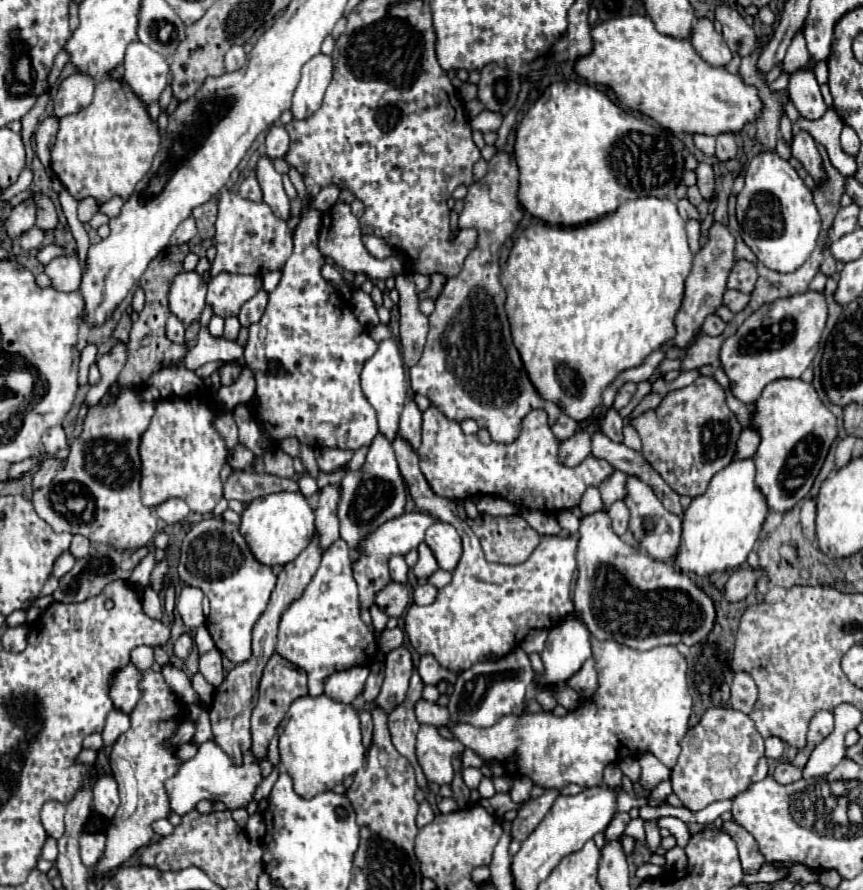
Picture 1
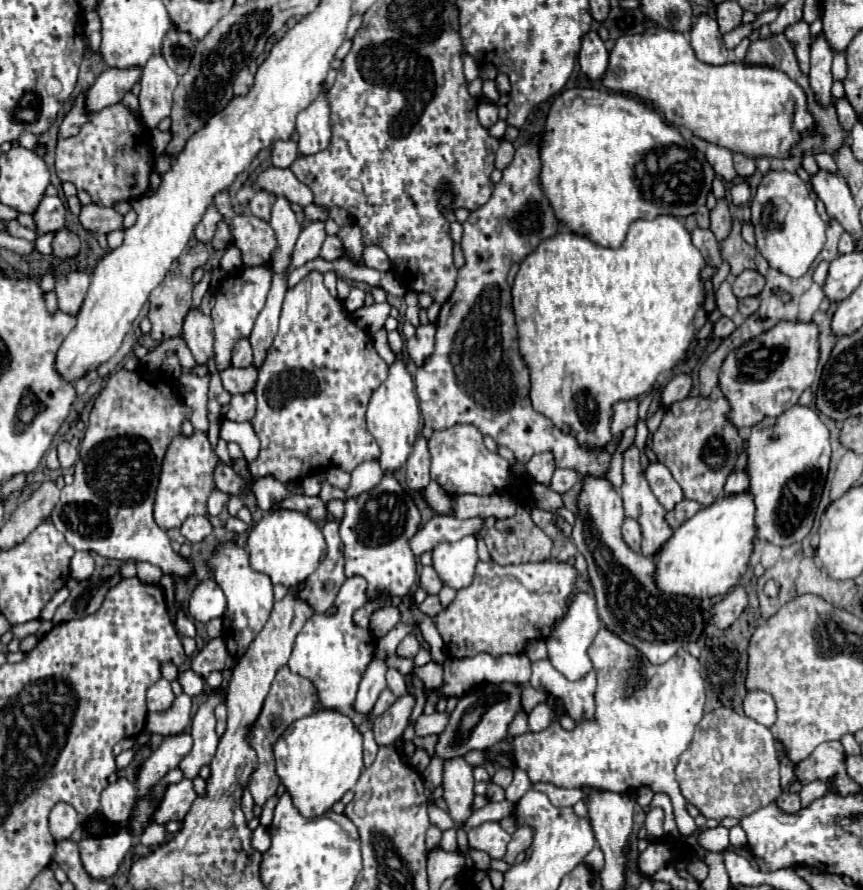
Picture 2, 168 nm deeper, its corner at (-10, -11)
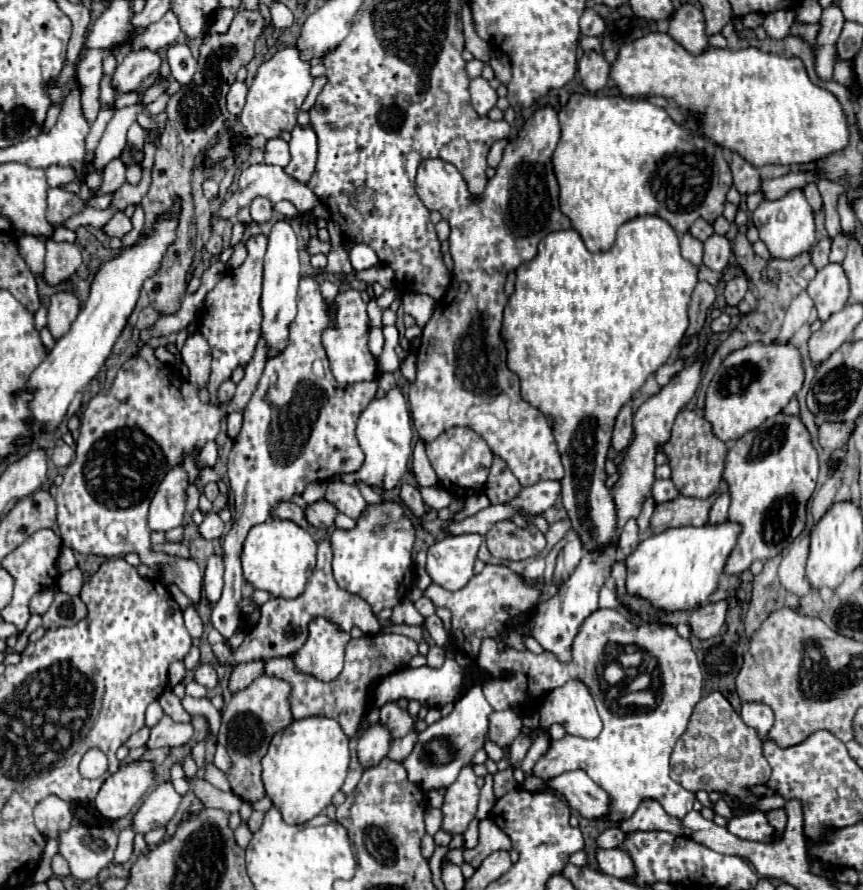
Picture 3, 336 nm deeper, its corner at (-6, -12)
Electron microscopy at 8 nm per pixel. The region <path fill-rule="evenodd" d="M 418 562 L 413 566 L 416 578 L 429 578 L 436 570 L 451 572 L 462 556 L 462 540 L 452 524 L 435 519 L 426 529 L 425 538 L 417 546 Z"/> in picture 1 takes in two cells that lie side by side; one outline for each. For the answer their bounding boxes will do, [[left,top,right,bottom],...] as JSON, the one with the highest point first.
[[423,518,463,573],[413,542,439,578]]

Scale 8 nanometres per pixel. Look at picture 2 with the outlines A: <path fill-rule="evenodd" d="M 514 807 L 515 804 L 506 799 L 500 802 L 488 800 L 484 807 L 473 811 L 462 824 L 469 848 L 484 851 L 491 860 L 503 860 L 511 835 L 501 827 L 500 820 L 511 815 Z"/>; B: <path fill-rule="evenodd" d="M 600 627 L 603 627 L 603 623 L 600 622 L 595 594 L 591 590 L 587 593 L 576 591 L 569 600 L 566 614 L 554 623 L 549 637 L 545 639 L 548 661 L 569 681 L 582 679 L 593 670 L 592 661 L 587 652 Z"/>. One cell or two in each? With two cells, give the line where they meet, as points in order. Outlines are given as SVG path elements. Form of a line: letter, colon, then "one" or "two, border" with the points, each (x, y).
A: two, border (499, 822), (488, 820), (467, 832)
B: one

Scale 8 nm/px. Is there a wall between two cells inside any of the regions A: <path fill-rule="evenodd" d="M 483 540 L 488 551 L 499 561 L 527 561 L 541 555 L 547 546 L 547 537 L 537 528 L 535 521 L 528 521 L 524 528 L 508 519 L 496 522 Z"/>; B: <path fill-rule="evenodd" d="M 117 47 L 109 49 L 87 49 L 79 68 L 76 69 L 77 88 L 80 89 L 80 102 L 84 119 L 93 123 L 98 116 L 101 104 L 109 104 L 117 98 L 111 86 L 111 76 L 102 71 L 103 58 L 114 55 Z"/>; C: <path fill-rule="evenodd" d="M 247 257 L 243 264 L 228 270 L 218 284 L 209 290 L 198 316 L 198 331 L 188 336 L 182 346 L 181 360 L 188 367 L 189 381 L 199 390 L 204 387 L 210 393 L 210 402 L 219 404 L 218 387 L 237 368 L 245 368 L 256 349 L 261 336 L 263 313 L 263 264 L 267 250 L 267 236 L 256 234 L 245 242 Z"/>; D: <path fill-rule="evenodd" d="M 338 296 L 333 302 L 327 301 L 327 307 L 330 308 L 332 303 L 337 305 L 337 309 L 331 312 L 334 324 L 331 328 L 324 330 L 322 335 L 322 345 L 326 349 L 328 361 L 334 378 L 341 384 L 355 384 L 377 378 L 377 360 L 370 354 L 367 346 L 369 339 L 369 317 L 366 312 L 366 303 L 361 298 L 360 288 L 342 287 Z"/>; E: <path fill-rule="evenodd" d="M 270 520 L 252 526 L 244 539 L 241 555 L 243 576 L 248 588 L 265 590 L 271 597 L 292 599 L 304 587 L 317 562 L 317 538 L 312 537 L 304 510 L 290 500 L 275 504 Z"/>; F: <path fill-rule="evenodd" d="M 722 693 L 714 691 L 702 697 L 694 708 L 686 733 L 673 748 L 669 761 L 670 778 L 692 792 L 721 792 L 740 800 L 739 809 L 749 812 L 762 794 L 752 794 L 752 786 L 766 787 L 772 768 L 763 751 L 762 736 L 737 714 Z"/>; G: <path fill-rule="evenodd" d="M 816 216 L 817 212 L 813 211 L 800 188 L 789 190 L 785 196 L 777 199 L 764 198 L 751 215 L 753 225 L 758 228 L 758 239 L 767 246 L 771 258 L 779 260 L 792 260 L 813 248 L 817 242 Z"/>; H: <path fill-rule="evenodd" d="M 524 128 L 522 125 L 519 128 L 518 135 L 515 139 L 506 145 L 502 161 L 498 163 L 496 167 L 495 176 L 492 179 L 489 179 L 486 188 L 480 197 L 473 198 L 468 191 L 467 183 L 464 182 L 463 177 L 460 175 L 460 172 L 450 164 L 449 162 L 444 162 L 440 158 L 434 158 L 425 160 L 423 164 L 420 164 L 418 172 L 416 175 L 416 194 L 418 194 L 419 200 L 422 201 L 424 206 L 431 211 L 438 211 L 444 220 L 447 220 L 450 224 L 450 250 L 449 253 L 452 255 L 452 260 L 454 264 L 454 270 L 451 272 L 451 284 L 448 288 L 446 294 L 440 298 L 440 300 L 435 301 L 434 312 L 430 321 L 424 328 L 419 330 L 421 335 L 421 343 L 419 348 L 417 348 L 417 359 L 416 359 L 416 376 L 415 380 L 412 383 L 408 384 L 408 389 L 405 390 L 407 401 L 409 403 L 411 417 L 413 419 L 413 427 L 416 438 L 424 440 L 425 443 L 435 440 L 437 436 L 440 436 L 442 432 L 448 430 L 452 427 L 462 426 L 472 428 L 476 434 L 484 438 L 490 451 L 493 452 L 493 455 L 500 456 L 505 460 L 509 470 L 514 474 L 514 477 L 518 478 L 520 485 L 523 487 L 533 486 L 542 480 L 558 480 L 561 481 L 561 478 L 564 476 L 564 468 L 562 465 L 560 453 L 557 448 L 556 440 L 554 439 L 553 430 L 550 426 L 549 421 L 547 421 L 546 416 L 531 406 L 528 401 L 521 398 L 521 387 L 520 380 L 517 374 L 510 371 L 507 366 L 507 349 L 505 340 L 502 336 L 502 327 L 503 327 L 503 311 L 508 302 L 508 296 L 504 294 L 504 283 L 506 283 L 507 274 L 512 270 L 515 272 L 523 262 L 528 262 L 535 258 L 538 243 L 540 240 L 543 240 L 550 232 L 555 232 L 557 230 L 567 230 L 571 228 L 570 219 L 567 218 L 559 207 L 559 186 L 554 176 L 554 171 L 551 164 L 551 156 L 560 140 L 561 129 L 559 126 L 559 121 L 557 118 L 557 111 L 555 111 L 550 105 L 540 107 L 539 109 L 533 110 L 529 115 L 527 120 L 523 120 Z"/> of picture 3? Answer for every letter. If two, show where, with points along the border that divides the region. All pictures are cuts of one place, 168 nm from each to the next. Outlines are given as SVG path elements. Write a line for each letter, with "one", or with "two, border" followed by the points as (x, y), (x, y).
A: one
B: two, border (104, 74), (99, 81), (99, 101), (101, 103)
C: two, border (198, 331), (207, 341), (211, 356), (210, 371), (205, 386)
D: one
E: two, border (273, 517), (291, 519), (299, 525), (308, 528)
F: one
G: one
H: one

